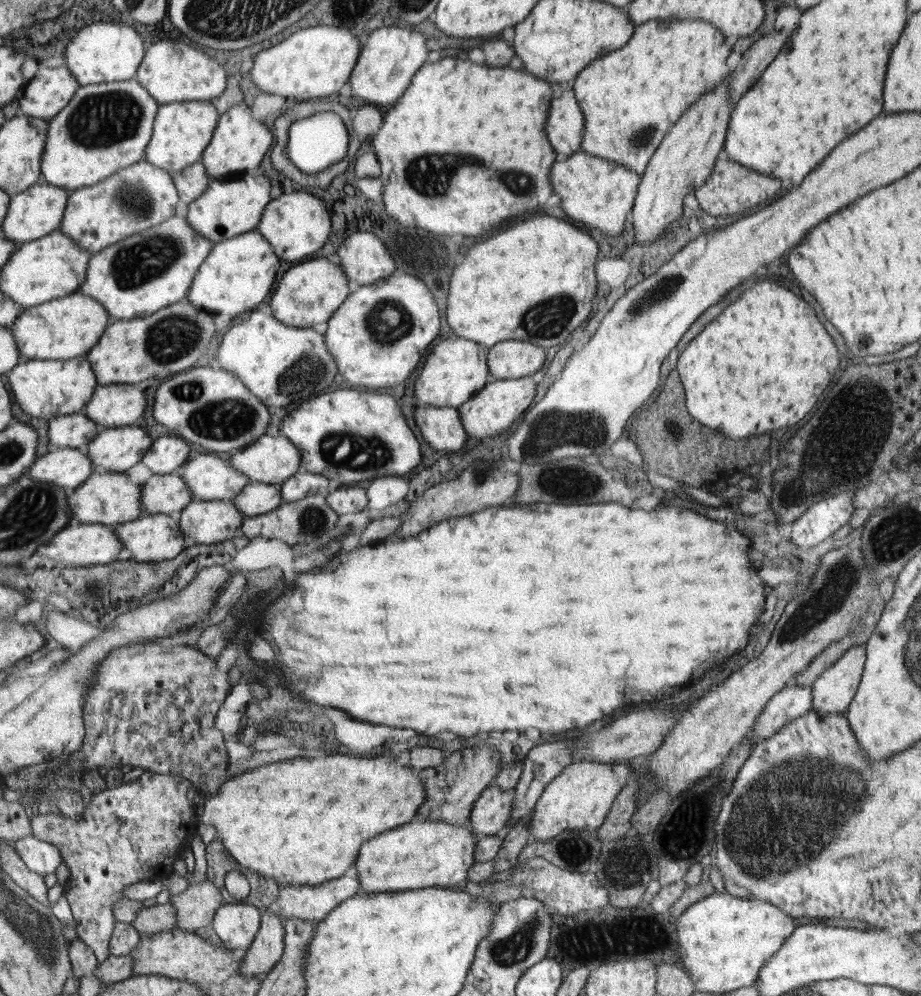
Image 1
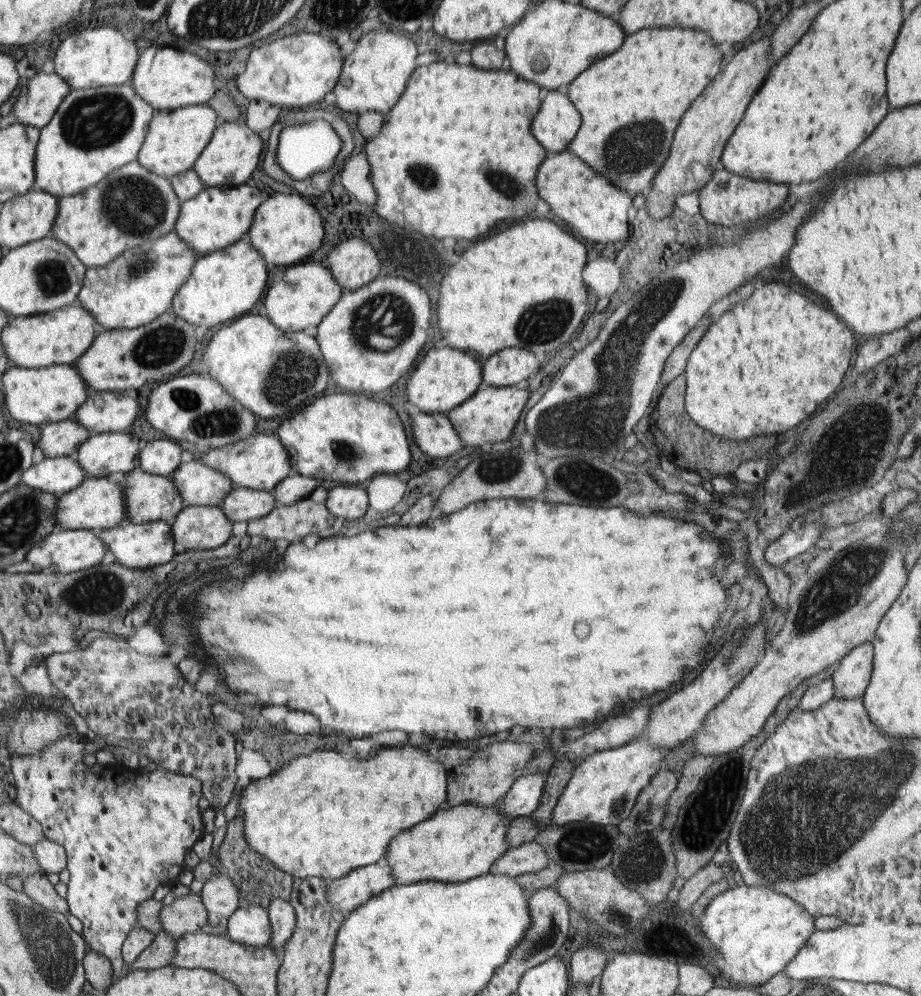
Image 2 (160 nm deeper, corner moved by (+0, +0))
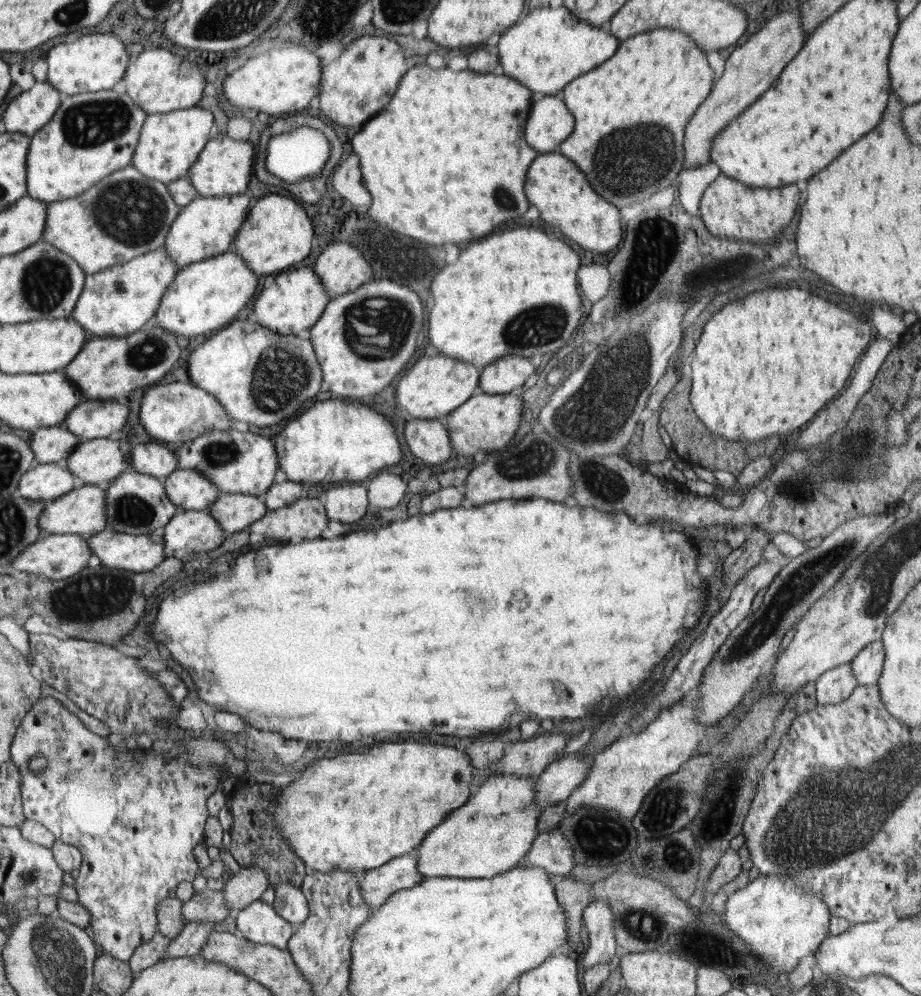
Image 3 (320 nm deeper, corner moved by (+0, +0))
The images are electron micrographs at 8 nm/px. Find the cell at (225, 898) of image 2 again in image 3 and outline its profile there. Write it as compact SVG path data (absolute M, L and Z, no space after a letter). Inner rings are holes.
M241 867L237 873L228 874L225 883L223 891L229 912L246 908L271 886L268 873L258 867Z

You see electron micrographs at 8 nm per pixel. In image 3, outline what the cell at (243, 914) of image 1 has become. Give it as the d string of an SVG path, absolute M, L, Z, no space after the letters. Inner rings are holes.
M261 899L239 911L236 924L237 929L250 942L269 944L281 949L287 948L288 941L295 931L290 921Z

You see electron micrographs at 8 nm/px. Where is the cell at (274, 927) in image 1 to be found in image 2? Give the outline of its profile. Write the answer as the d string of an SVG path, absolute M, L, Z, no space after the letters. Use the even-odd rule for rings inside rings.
M283 898L271 900L268 907L270 907L273 936L271 936L270 944L267 947L277 952L280 948L285 949L286 942L294 932L297 916L292 904Z

